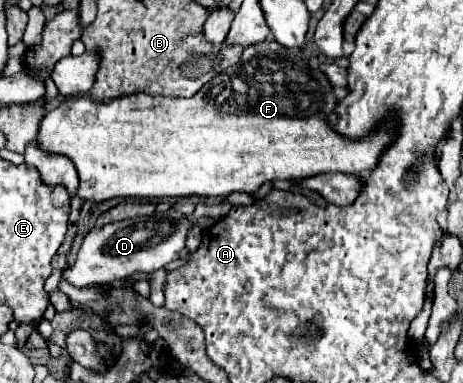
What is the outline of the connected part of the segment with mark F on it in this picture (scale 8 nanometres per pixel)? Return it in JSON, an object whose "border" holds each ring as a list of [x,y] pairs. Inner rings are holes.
{"border":[[[265,40],[263,44],[257,46],[247,46],[241,54],[239,64],[223,70],[219,76],[215,76],[213,80],[209,80],[193,98],[163,98],[163,96],[149,96],[149,94],[131,94],[131,96],[121,96],[115,98],[111,102],[95,102],[91,98],[69,98],[65,100],[61,106],[57,106],[55,110],[47,112],[45,118],[41,120],[39,126],[39,134],[37,134],[37,148],[41,148],[47,154],[59,154],[59,156],[67,156],[79,174],[79,188],[77,188],[77,196],[83,200],[91,200],[91,202],[103,202],[115,196],[137,196],[137,198],[175,198],[175,196],[227,196],[231,192],[257,192],[259,186],[263,182],[273,182],[273,180],[303,180],[307,176],[315,176],[315,174],[323,174],[323,172],[343,172],[343,174],[353,174],[353,176],[367,176],[381,152],[391,144],[393,138],[393,124],[385,122],[375,134],[361,138],[361,140],[349,140],[339,136],[329,124],[327,124],[327,116],[335,110],[337,98],[333,96],[331,84],[329,80],[319,72],[319,70],[311,70],[309,64],[303,60],[301,54],[283,48],[281,44],[277,44],[275,40]],[[289,102],[299,102],[303,106],[303,116],[289,116]]]}

